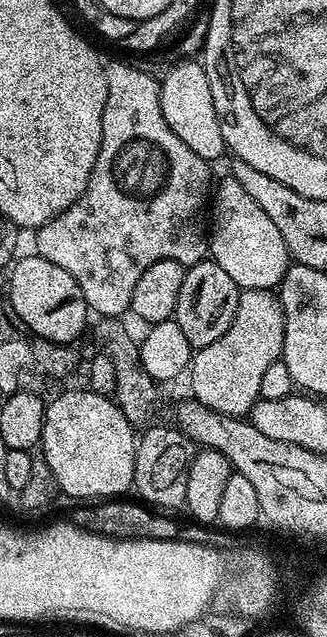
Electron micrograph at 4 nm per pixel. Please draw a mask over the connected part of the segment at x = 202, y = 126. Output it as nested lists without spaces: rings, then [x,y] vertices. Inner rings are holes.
[[[179,60],[162,75],[159,82],[161,96],[161,112],[165,116],[165,124],[177,132],[177,136],[192,152],[197,152],[208,164],[214,163],[214,158],[225,154],[227,145],[221,136],[221,124],[217,120],[217,108],[213,108],[213,92],[209,92],[209,76],[205,76],[205,68],[199,60]]]

